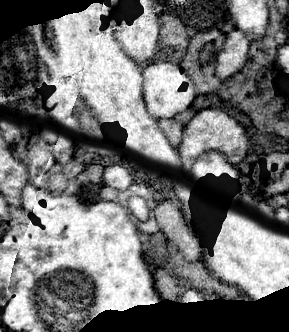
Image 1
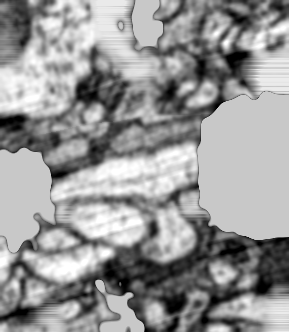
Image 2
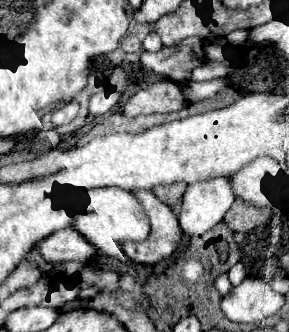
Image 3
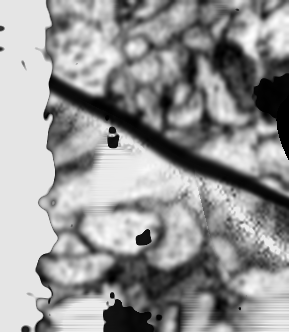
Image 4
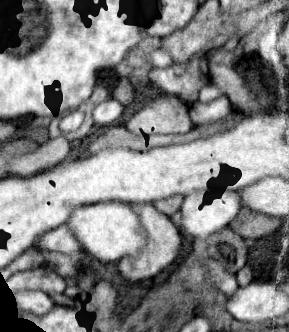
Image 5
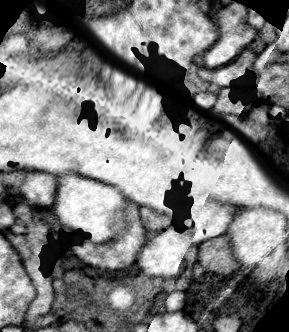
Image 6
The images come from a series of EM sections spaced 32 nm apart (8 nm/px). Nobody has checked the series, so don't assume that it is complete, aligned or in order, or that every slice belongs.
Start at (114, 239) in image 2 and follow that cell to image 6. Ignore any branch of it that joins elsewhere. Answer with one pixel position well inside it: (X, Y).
(93, 209)

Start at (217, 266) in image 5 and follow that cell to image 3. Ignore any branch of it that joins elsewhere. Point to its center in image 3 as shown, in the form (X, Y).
(223, 285)

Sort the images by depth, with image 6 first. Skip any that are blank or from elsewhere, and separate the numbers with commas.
6, 3, 5, 1, 4, 2

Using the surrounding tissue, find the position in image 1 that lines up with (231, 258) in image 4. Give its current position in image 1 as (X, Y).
(233, 51)

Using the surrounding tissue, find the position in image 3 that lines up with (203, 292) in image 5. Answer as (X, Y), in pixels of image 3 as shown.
(197, 290)

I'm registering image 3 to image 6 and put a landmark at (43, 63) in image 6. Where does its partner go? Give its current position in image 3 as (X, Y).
(1, 160)

